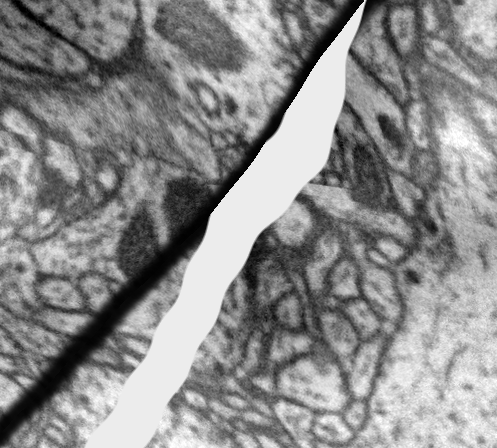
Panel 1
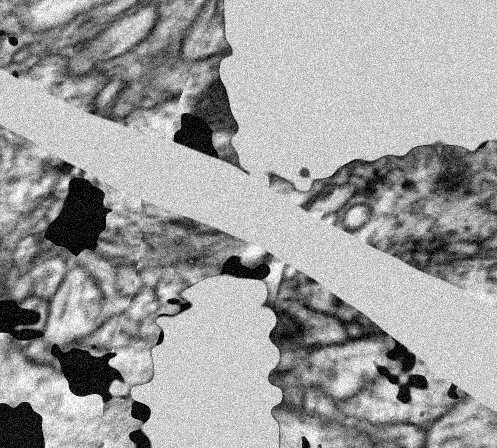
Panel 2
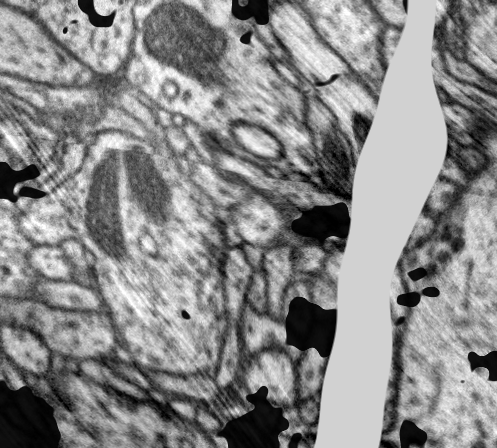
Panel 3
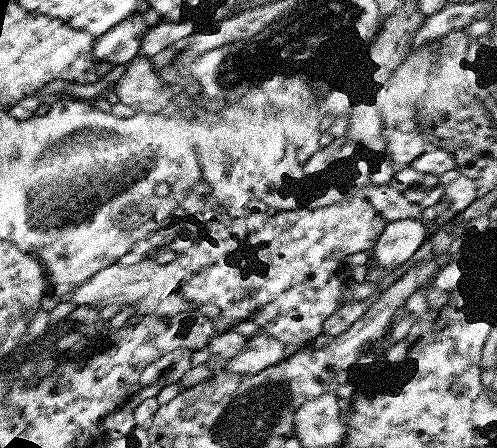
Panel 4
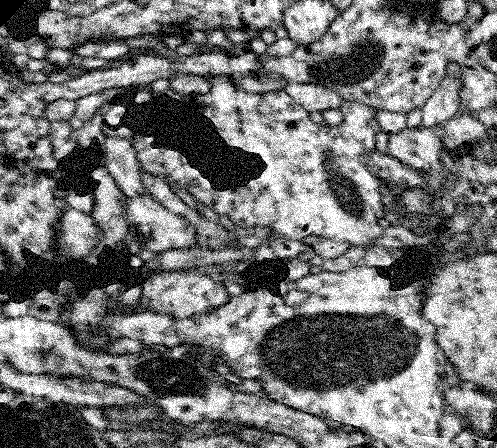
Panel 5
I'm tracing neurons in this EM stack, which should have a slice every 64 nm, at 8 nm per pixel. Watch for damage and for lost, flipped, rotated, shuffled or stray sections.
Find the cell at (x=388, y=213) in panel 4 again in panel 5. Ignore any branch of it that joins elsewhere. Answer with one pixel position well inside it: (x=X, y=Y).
(x=121, y=160)

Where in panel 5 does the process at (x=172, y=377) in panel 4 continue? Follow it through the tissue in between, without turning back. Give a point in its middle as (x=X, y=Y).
(x=414, y=149)

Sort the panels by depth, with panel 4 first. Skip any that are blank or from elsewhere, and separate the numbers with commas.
4, 5, 3, 1, 2

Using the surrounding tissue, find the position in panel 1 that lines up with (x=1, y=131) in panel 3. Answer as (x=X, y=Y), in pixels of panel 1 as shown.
(x=13, y=128)

